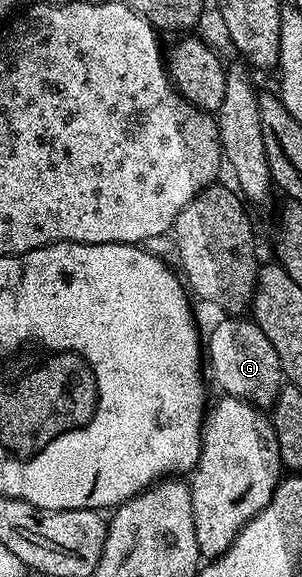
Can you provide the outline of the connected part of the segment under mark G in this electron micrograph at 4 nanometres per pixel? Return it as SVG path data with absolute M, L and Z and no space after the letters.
M220 318L212 328L212 333L206 336L206 364L212 367L212 376L216 379L216 384L229 396L237 396L239 400L244 400L247 404L255 404L261 410L271 409L280 397L280 389L285 387L286 377L278 350L270 346L270 338L262 334L262 330L257 326L256 321L251 318Z

